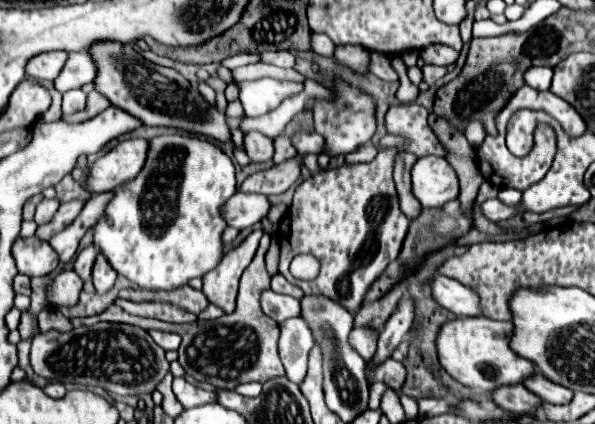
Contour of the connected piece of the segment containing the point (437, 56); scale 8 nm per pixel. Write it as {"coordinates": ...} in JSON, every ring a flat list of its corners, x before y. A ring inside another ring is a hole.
{"coordinates":[[429,46,429,48,421,50,419,56,426,64,449,66,449,64,455,64,459,54,453,48,449,48,449,46]]}

